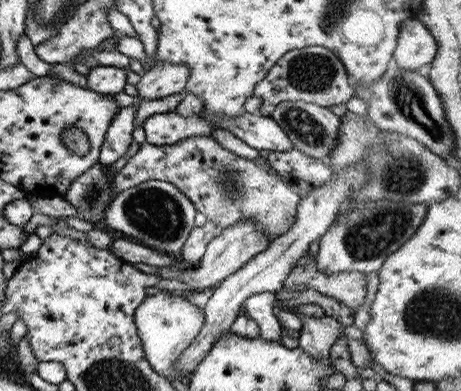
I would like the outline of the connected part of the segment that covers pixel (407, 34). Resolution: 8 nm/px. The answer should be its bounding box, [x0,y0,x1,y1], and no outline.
[392,18,436,71]

